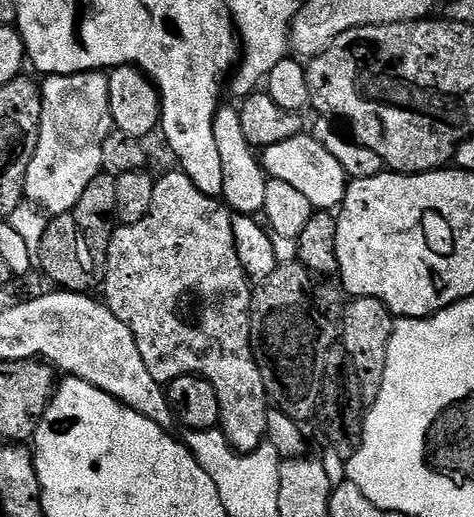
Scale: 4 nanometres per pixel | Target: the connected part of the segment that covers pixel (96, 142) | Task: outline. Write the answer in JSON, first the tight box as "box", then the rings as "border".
{"box":[25,71,115,217],"border":[[[104,71],[76,72],[70,76],[45,76],[39,84],[41,90],[41,129],[33,160],[25,175],[25,200],[36,204],[50,217],[63,214],[83,198],[83,190],[91,186],[96,176],[102,175],[103,142],[115,129],[111,118],[109,77]]]}

